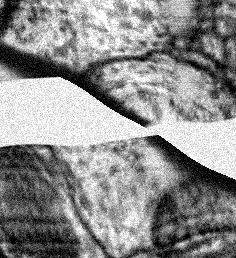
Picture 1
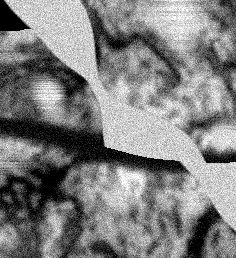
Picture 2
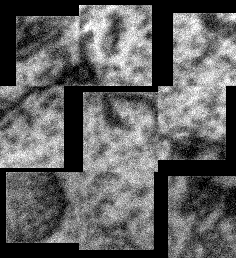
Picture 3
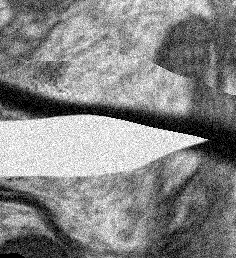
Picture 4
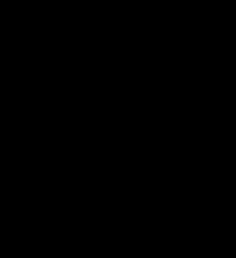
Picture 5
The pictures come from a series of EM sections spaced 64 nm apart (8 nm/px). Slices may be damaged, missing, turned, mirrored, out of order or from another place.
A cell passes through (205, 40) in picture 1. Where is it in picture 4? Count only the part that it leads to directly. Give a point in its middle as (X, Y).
(33, 32)

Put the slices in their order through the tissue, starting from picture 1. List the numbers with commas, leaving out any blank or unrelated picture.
1, 2, 4, 3

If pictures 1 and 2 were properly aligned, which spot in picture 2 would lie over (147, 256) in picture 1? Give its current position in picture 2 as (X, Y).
(113, 40)

